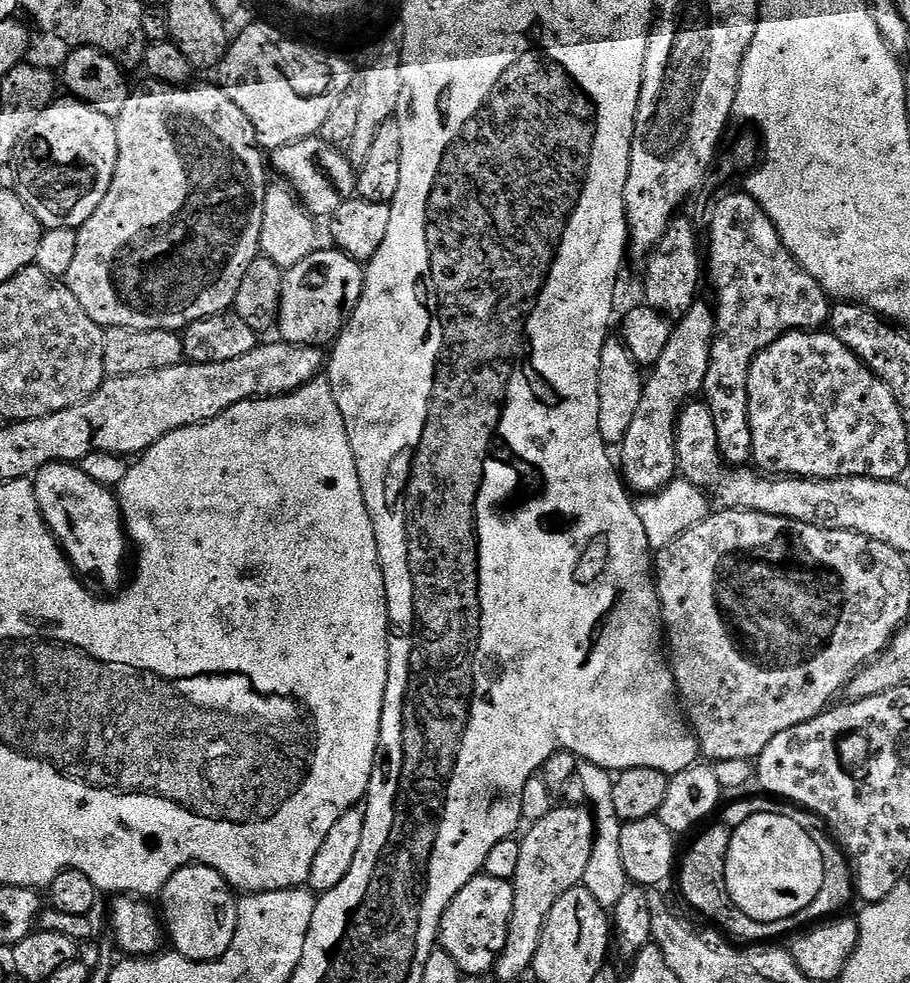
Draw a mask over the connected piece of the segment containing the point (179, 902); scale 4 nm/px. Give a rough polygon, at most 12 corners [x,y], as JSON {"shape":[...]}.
{"shape":[[193,864],[162,889],[176,955],[220,960],[238,930],[238,896]]}

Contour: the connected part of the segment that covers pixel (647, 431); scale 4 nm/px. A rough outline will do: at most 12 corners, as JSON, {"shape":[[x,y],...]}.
{"shape":[[713,305],[669,331],[618,448],[633,493],[677,479],[680,413],[708,373]]}

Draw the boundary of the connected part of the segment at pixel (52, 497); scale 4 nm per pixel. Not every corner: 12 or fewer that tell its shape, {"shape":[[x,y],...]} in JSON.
{"shape":[[76,464],[34,477],[51,526],[104,576],[126,529],[111,487]]}

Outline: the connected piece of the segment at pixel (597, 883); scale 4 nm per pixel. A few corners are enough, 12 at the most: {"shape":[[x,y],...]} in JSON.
{"shape":[[577,759],[596,825],[582,884],[605,909],[630,887],[609,769]]}

